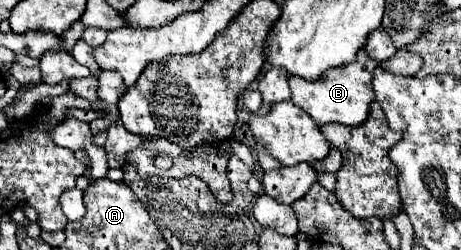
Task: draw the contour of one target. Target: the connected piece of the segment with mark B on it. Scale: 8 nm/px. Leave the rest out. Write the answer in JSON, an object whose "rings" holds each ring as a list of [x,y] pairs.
{"rings":[[[361,49],[353,63],[333,67],[325,71],[323,77],[319,77],[317,81],[303,81],[301,77],[291,75],[289,77],[289,87],[293,91],[291,101],[297,107],[301,107],[319,127],[327,123],[341,123],[347,127],[357,127],[365,123],[365,119],[369,117],[369,105],[375,99],[373,87],[371,87],[371,75],[375,67],[377,65],[373,63],[373,59],[369,59],[369,55],[365,55],[365,51]]]}

